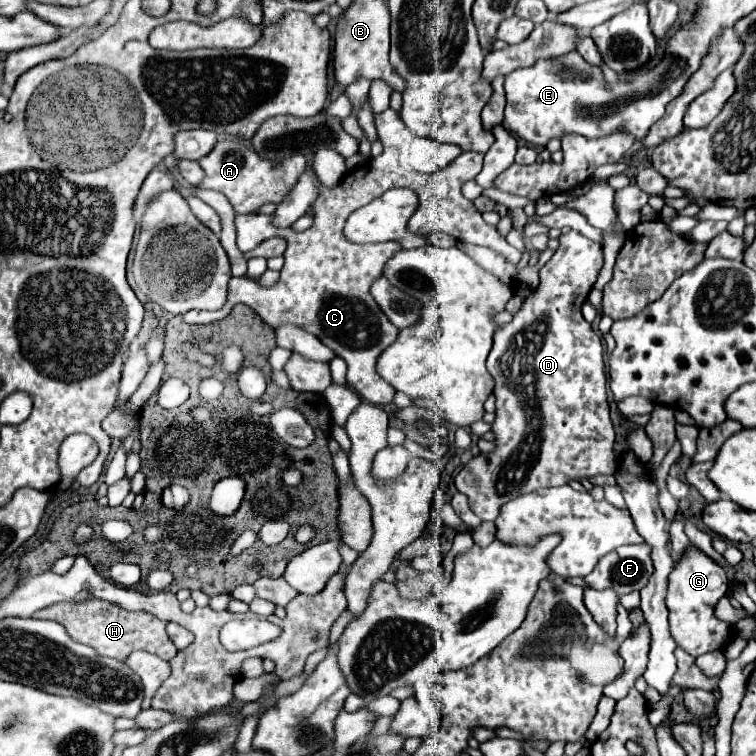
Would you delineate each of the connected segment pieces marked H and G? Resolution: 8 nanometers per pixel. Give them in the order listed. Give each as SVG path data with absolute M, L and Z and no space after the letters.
M107 601L59 603L59 605L51 605L39 613L33 613L33 617L51 619L51 621L61 623L73 641L89 645L99 655L113 657L117 661L125 661L129 657L129 653L133 653L133 651L147 651L157 657L163 657L165 661L169 661L177 655L177 647L171 643L171 639L165 633L165 621L151 617L149 613L127 613Z
M691 547L675 569L669 575L669 589L667 589L667 609L669 609L669 625L671 637L679 647L683 647L689 655L699 657L709 651L723 649L729 643L729 637L735 635L735 627L731 623L723 623L715 617L713 609L717 601L727 595L731 581L727 579L725 571L701 553L697 547Z

